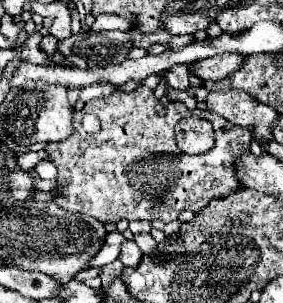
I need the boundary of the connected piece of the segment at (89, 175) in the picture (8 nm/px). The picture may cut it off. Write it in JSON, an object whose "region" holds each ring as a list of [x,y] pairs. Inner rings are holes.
{"region":[[[140,86],[140,88],[136,88],[134,92],[124,92],[122,88],[118,88],[111,96],[105,98],[95,98],[90,100],[90,102],[86,102],[85,107],[81,111],[74,112],[74,130],[72,130],[72,134],[70,134],[70,138],[66,138],[66,140],[62,140],[62,142],[50,142],[48,146],[46,146],[46,150],[48,150],[48,154],[50,154],[50,158],[52,158],[52,162],[56,164],[56,168],[58,168],[58,180],[66,180],[68,182],[68,188],[66,190],[62,190],[62,196],[58,198],[58,206],[62,206],[64,210],[68,210],[68,212],[78,212],[78,214],[86,214],[86,216],[92,216],[92,218],[98,218],[100,222],[104,222],[104,224],[108,224],[108,222],[120,222],[122,218],[126,218],[126,220],[148,220],[148,222],[152,222],[152,220],[162,220],[162,222],[174,222],[174,220],[178,220],[178,214],[186,208],[186,210],[192,210],[194,214],[198,214],[204,206],[208,206],[208,202],[210,200],[214,200],[214,198],[228,198],[230,194],[234,194],[234,190],[240,190],[242,188],[242,182],[238,182],[238,174],[236,174],[236,170],[234,170],[234,160],[238,158],[238,156],[242,156],[242,154],[248,154],[250,152],[250,140],[252,140],[252,136],[250,136],[250,132],[246,130],[246,128],[242,128],[242,126],[234,126],[232,122],[226,122],[226,118],[211,113],[208,110],[200,110],[198,108],[190,111],[188,110],[184,104],[180,102],[169,102],[166,108],[162,108],[162,104],[160,104],[160,100],[154,100],[154,92],[150,90],[150,88],[146,88],[146,86]],[[86,113],[99,113],[99,120],[101,120],[101,128],[100,132],[96,132],[96,134],[90,134],[90,132],[84,132],[84,128],[82,128],[82,117]],[[199,115],[200,118],[204,118],[210,121],[213,125],[215,131],[215,146],[208,152],[208,154],[200,154],[200,156],[190,156],[190,154],[184,154],[180,148],[178,148],[178,144],[176,144],[176,136],[174,136],[175,126],[181,119],[181,116]]]}

